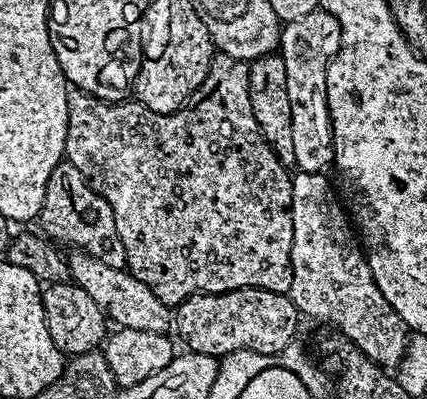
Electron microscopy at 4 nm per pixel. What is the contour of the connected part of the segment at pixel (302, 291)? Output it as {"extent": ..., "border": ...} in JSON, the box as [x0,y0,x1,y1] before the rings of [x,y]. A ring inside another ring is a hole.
{"extent":[290,170,410,369],"border":[[[297,170],[292,175],[292,289],[290,298],[301,316],[333,323],[369,359],[392,369],[408,352],[410,329],[394,313],[390,301],[382,297],[372,276],[368,256],[356,244],[356,235],[332,196],[329,176]]]}

